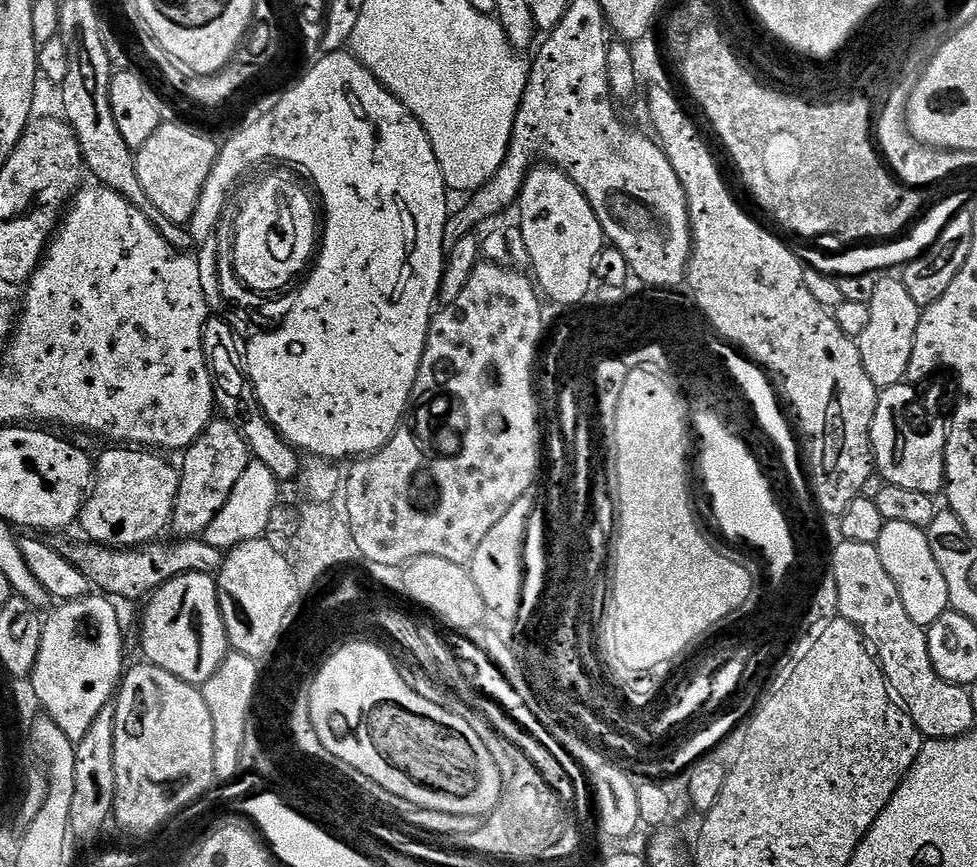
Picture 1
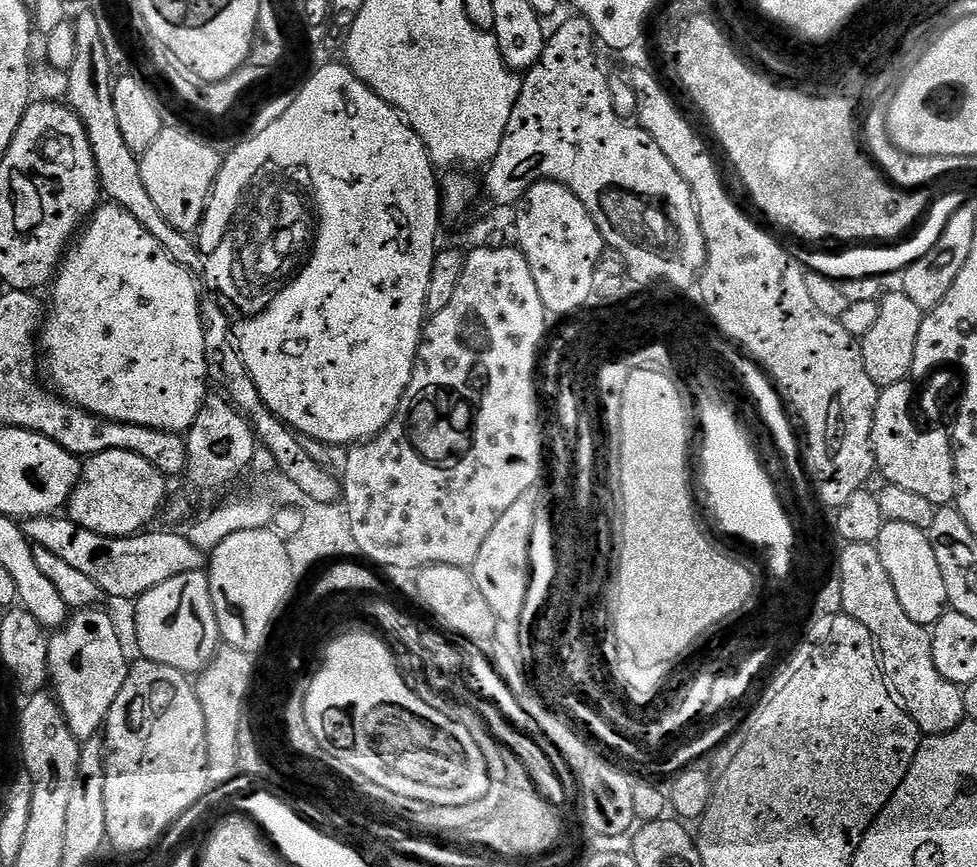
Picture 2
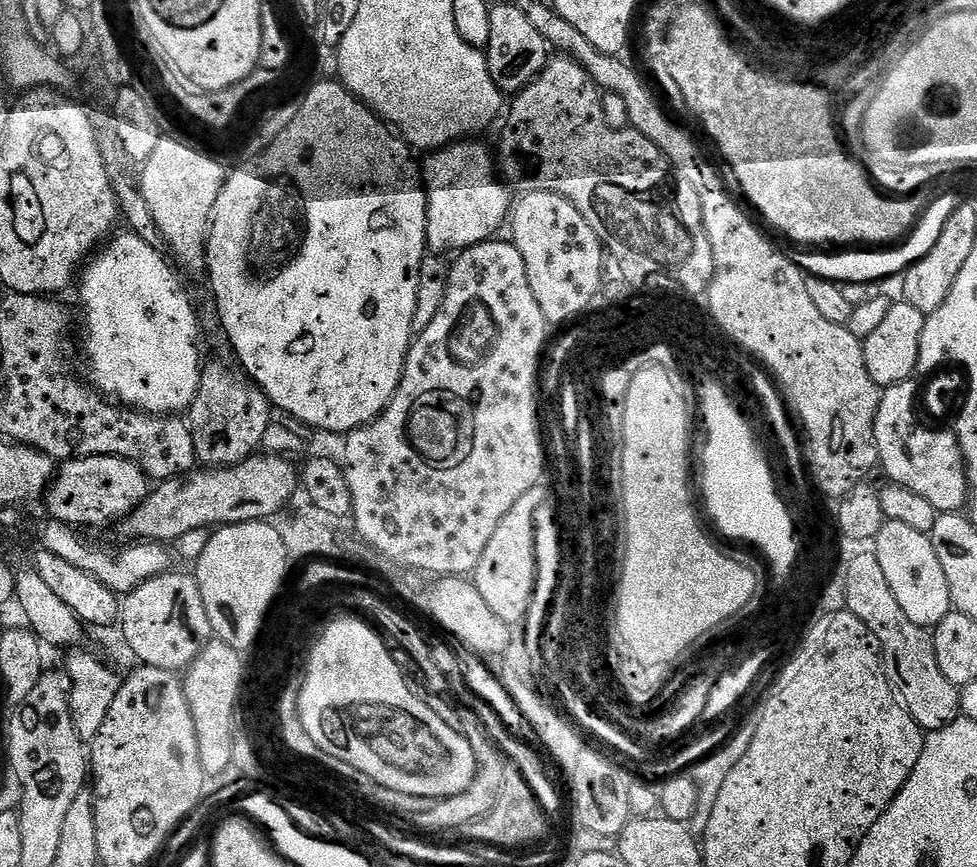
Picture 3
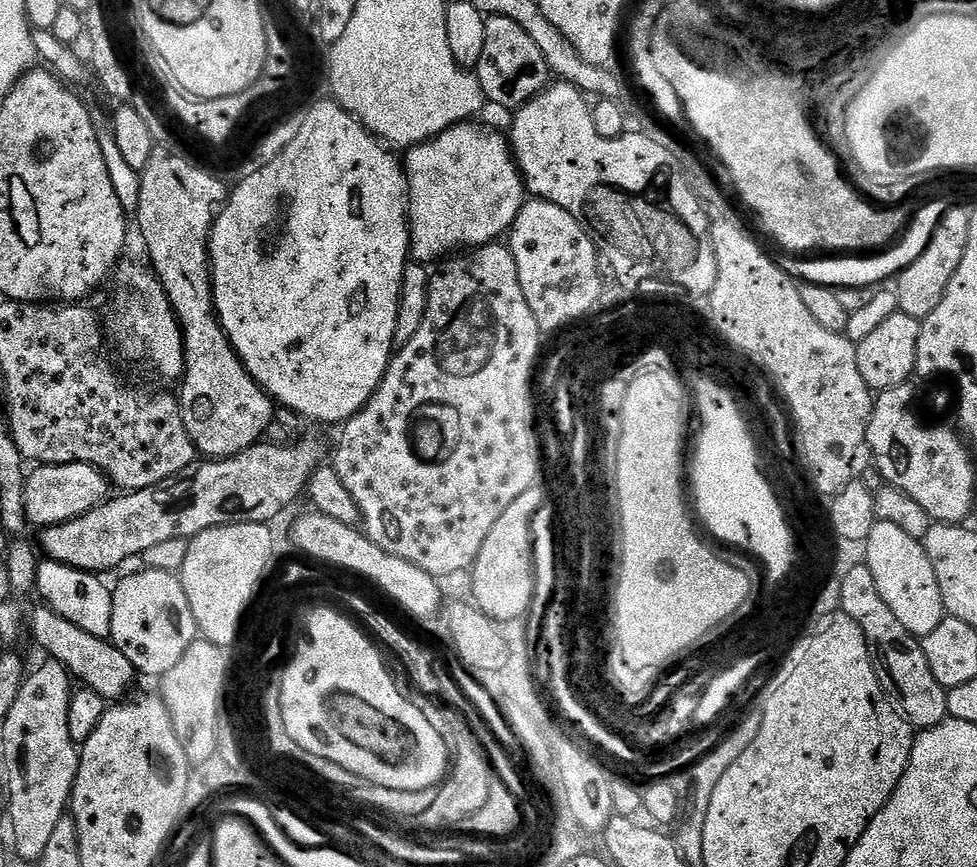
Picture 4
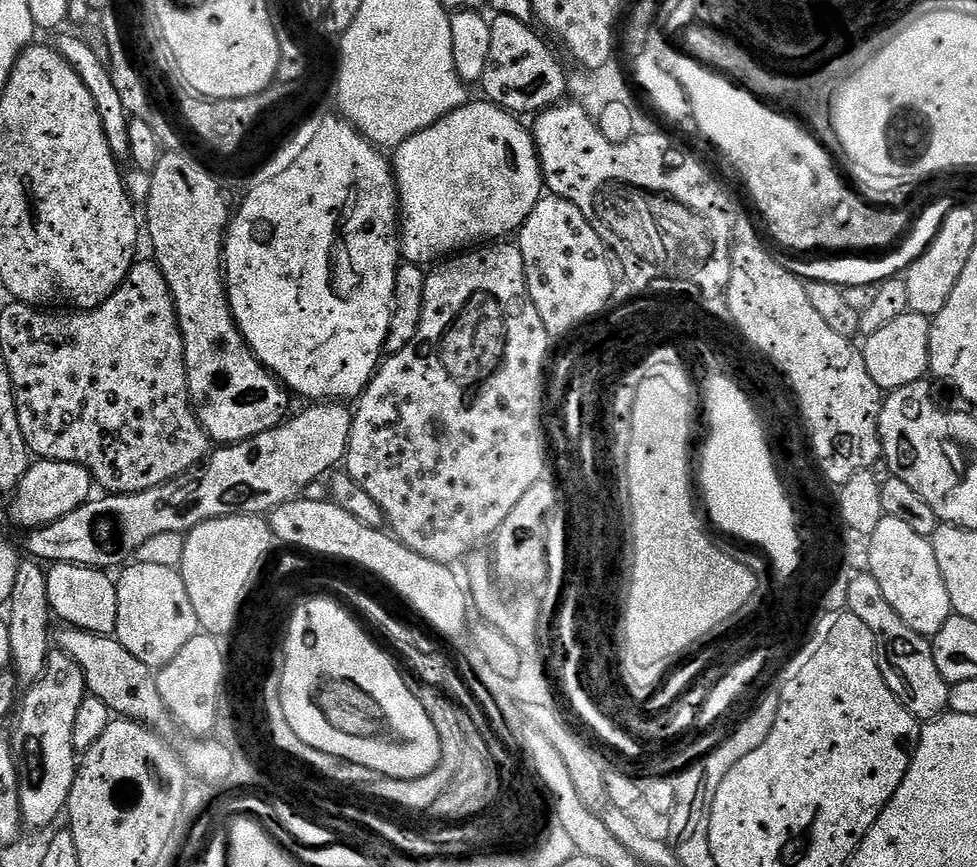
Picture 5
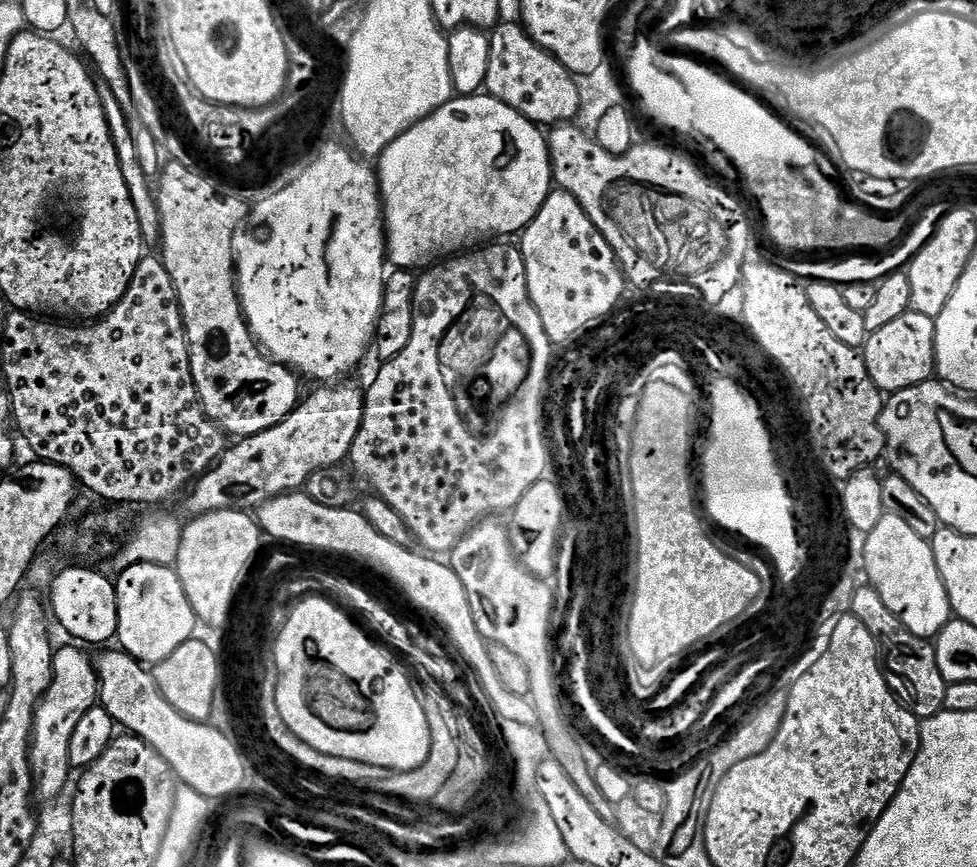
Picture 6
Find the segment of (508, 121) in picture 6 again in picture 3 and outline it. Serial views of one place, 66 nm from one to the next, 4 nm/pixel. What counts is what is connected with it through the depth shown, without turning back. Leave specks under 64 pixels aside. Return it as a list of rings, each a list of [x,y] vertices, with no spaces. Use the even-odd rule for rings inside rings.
[[[457,142],[447,148],[437,148],[422,164],[424,188],[428,191],[428,213],[426,214],[426,238],[428,252],[432,254],[459,253],[461,250],[480,244],[483,240],[493,239],[500,227],[505,227],[514,207],[509,185],[498,175],[494,156],[487,152],[480,142]]]

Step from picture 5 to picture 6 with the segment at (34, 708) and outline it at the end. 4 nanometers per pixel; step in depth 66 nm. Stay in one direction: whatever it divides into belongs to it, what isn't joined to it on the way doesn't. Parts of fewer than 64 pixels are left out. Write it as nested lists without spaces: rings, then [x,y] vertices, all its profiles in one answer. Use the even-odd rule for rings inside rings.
[[[72,647],[76,648],[56,648],[52,681],[42,703],[36,708],[36,723],[32,730],[28,762],[30,764],[36,760],[36,773],[32,776],[40,776],[41,787],[34,790],[37,797],[54,797],[59,789],[69,783],[70,778],[64,772],[48,772],[48,768],[64,768],[64,752],[70,754],[70,736],[78,720],[98,704],[100,680],[96,677],[93,657],[88,657],[83,647]]]

